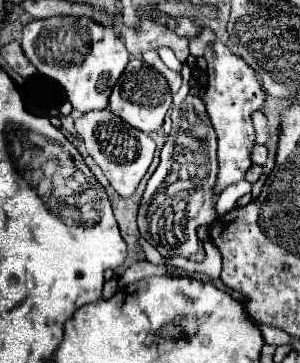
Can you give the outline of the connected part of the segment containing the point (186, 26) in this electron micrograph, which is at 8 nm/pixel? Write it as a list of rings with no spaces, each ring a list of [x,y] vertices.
[[[165,18],[165,24],[167,24],[167,22],[169,22],[169,28],[171,28],[171,30],[175,30],[177,34],[185,34],[185,36],[189,36],[189,38],[195,38],[195,36],[201,32],[201,30],[197,30],[189,20],[181,20],[177,26],[175,26],[175,22],[173,22],[171,18]]]

